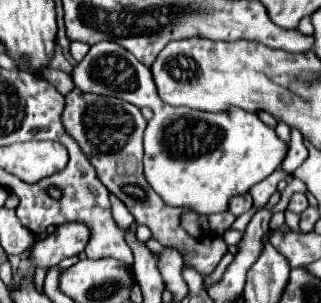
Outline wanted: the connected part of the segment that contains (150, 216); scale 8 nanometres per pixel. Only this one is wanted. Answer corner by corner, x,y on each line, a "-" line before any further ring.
78,88
70,90
64,96
64,112
62,112
62,124
64,130
78,142
82,152
88,156
90,164
94,166
100,182
114,194
118,196
130,214
134,216
136,224
144,224
152,230
152,236
162,244
162,246
174,246
182,252
184,262
190,264
192,268
198,268
202,276
208,276
220,258
226,254
226,242
222,236
212,234
202,236
202,238
192,238
180,228
180,214
184,212
182,208
172,208
166,206
158,194
150,188
142,174
142,134
146,128
146,120
140,114
140,108
134,104
128,104
120,98
110,98
102,94
88,94

